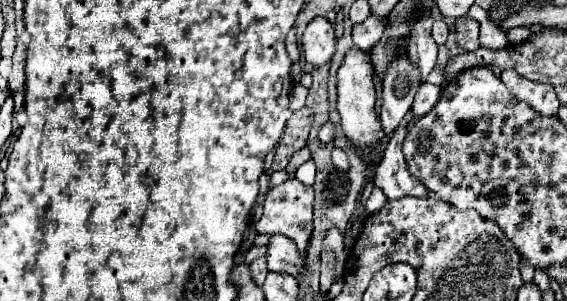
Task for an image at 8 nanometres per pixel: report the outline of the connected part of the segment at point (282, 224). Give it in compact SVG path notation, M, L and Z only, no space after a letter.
M292 178L292 180L286 180L284 184L280 186L274 186L270 188L270 192L266 194L266 200L264 200L264 212L262 212L262 218L254 224L256 232L258 234L284 234L288 236L290 240L296 242L300 254L304 254L308 250L308 244L310 244L310 236L312 236L312 218L314 218L314 212L312 212L312 200L314 200L314 192L312 192L312 186L304 186L300 180Z

